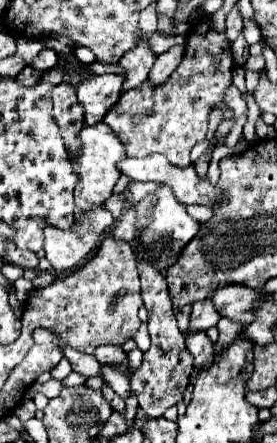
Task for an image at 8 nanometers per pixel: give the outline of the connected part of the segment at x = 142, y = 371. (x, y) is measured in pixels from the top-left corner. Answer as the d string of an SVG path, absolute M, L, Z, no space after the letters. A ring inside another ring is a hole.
M137 259L137 269L141 275L141 295L149 311L149 335L151 347L145 351L141 365L131 373L131 391L135 393L139 407L149 417L161 417L169 407L181 403L183 391L189 383L193 371L193 357L185 351L185 335L177 327L177 319L171 311L171 297L167 291L167 281L151 263Z

